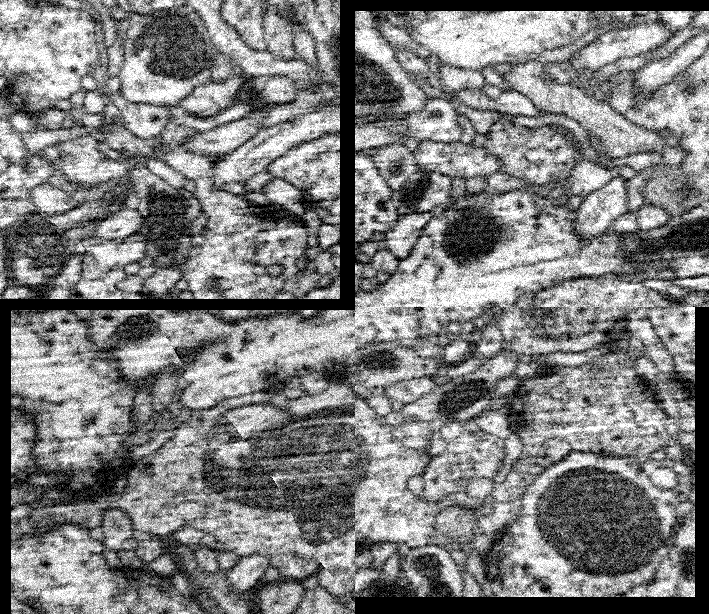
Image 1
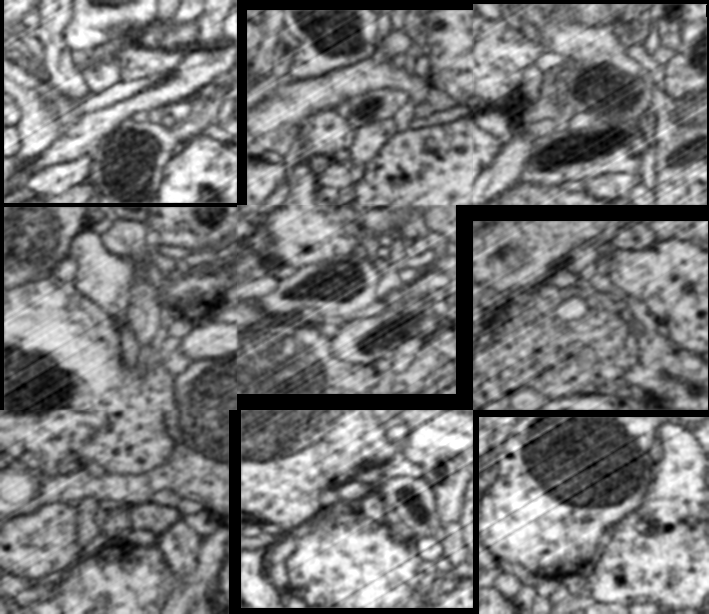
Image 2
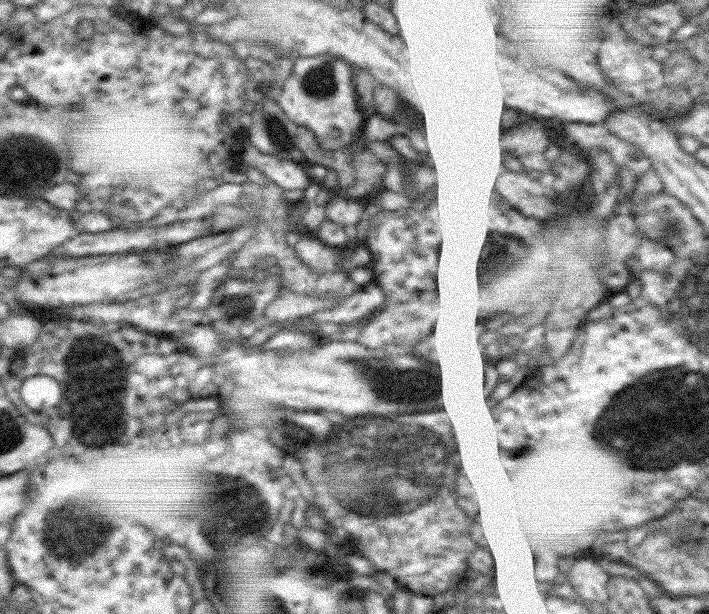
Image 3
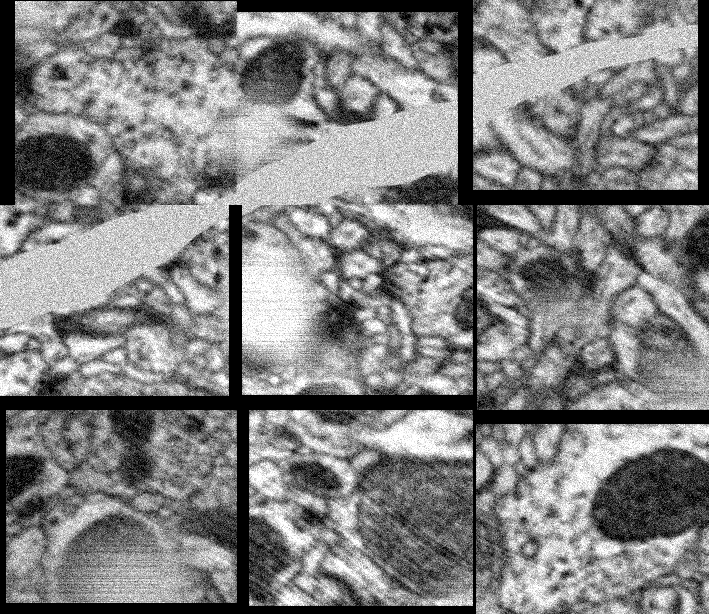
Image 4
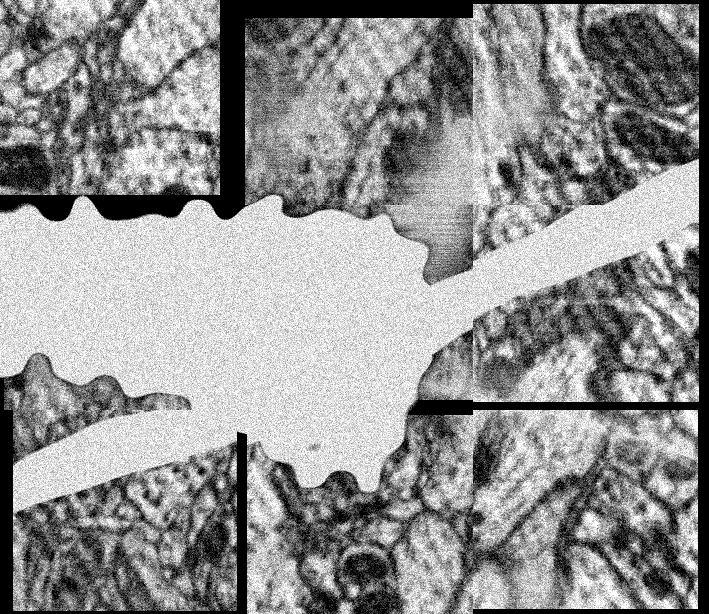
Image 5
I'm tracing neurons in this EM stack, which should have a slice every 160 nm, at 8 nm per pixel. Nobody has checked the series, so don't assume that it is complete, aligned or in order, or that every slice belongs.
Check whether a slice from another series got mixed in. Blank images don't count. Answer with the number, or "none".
5

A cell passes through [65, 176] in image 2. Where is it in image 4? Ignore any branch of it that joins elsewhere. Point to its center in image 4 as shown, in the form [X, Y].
[634, 307]

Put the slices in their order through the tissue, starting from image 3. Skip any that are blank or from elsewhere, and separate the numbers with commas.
3, 4, 2, 1

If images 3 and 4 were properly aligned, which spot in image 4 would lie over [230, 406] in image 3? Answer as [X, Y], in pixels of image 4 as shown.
[272, 452]

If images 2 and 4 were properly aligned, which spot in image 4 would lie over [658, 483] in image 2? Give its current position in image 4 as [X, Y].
[38, 596]

